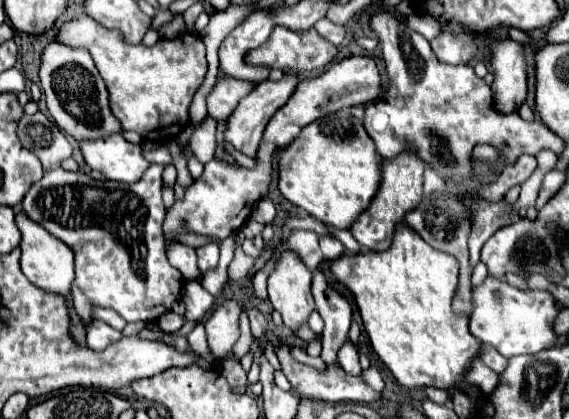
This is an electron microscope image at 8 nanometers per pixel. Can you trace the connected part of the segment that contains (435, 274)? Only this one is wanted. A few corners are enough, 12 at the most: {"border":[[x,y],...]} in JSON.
{"border":[[406,222],[342,254],[374,352],[402,386],[460,384],[480,342],[456,258]]}

